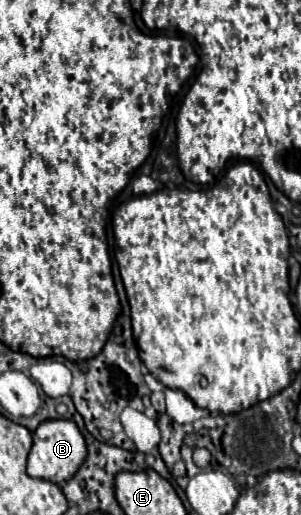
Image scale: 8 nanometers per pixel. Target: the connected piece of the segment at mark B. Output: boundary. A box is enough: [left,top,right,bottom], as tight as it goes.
[26,418,88,484]

